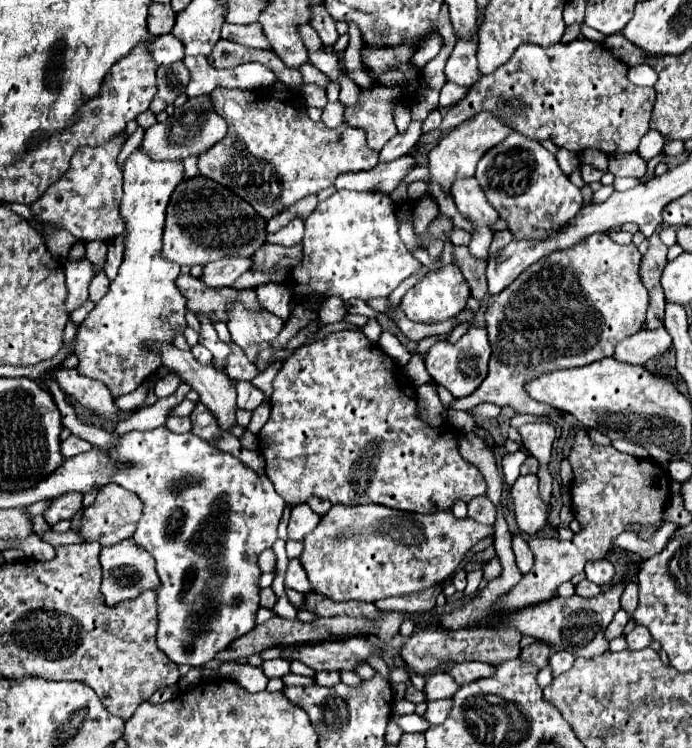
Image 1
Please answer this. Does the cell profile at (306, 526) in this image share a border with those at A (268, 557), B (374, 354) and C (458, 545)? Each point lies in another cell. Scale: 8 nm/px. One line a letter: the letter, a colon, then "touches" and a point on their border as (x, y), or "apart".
A: apart
B: touches (298, 504)
C: touches (312, 530)

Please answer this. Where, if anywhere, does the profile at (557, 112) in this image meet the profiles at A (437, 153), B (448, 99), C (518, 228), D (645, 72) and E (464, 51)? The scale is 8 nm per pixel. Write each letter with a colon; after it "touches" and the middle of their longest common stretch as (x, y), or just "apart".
A: touches (491, 114)
B: touches (459, 101)
C: touches (527, 136)
D: touches (633, 82)
E: touches (476, 82)

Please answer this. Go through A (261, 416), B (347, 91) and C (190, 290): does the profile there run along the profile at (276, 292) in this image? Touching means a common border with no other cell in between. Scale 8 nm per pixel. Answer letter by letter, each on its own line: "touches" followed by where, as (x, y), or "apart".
A: apart
B: apart
C: touches (258, 299)

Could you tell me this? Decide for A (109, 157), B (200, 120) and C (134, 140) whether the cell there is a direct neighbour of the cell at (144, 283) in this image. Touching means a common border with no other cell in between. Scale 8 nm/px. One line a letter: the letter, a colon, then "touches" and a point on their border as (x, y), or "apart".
A: touches (120, 199)
B: touches (158, 160)
C: touches (130, 154)

